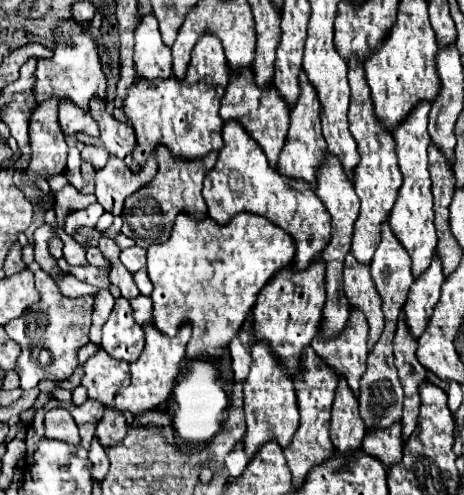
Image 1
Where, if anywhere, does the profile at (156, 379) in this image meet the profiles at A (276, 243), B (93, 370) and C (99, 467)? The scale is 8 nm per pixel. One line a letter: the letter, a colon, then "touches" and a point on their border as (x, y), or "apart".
A: touches (175, 335)
B: touches (123, 386)
C: apart

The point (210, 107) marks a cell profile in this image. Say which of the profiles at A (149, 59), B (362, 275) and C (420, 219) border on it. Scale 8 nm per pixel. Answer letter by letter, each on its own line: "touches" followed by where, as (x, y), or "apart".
A: touches (154, 79)
B: apart
C: apart

